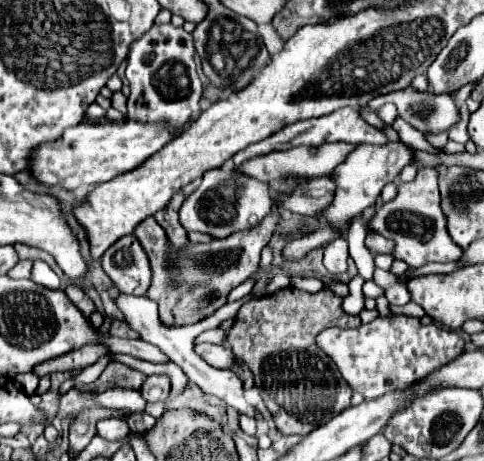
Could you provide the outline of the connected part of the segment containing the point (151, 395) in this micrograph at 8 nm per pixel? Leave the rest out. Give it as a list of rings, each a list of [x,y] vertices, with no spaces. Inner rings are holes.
[[[148,375],[144,385],[140,387],[140,395],[146,403],[158,403],[164,401],[170,393],[170,379],[166,375]]]

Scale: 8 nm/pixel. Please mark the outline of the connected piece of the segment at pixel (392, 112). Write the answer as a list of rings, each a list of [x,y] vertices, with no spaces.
[[[386,103],[384,107],[380,107],[380,109],[378,109],[378,115],[380,115],[380,119],[382,119],[384,123],[392,125],[392,123],[394,123],[394,119],[398,117],[398,111],[396,111],[396,105],[394,105],[394,103]]]

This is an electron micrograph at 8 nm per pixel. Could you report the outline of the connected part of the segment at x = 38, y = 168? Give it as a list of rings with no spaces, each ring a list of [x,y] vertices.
[[[122,119],[120,123],[82,123],[78,127],[66,129],[58,143],[46,143],[46,147],[38,147],[38,151],[34,151],[34,163],[30,165],[30,173],[44,189],[76,189],[80,185],[100,185],[120,173],[132,171],[134,167],[142,165],[150,155],[160,151],[178,133],[180,131],[174,133],[164,121],[146,123]]]

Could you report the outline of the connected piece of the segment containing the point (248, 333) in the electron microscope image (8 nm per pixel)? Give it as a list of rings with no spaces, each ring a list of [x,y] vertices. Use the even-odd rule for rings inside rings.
[[[286,287],[260,299],[248,301],[240,307],[240,321],[236,321],[234,327],[228,331],[228,343],[232,345],[234,355],[250,367],[254,375],[254,385],[260,391],[264,405],[272,413],[274,423],[282,435],[308,435],[310,431],[314,431],[314,427],[320,427],[322,423],[330,421],[334,415],[350,407],[352,391],[342,379],[334,361],[330,367],[330,357],[324,355],[324,351],[316,345],[316,337],[328,327],[358,327],[360,323],[362,321],[358,315],[352,317],[342,311],[342,299],[326,287],[318,293]]]

